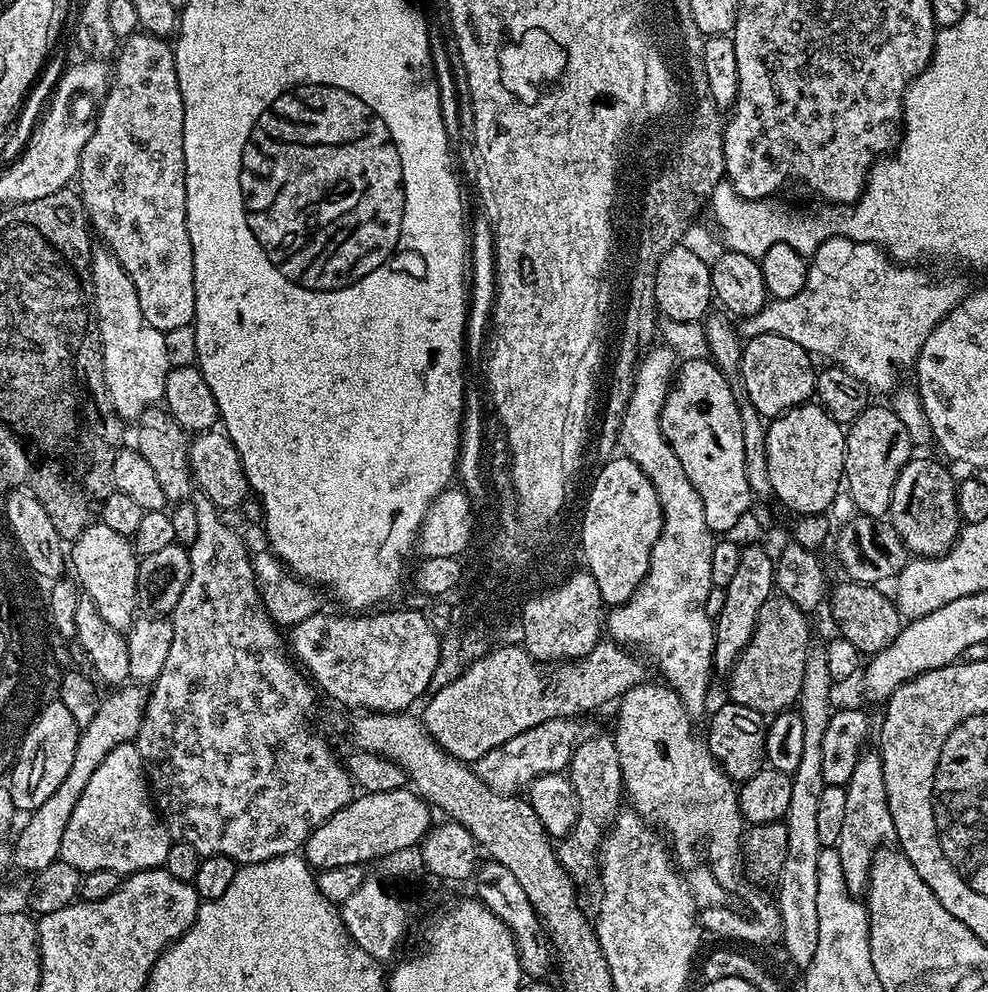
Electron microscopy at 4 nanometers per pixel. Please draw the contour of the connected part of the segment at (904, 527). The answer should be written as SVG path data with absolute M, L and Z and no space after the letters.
M913 458L898 474L898 482L894 486L890 519L894 530L898 530L902 542L913 557L942 556L945 552L951 551L952 545L956 543L956 537L960 535L962 527L960 504L956 500L957 487L957 477L952 477L936 460Z

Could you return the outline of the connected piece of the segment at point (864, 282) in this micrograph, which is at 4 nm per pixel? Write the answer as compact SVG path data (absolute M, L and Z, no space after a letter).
M832 236L810 257L806 286L794 298L769 299L762 310L739 321L741 337L758 334L778 334L798 342L807 352L825 356L833 365L845 368L861 380L873 393L893 393L901 383L900 375L911 369L920 357L926 338L952 310L964 301L970 285L960 276L940 276L935 280L920 266L897 262L877 244Z

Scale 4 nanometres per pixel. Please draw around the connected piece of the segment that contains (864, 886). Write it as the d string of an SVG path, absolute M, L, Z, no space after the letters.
M865 750L860 753L858 766L854 766L854 774L850 774L850 782L846 785L846 819L842 822L842 834L835 847L840 855L846 890L850 895L860 898L867 893L872 860L895 834L894 818L890 818L890 806L886 798L880 753Z

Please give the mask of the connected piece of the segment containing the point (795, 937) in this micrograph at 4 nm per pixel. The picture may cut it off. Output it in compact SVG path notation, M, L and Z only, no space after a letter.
M813 647L808 654L802 690L796 703L802 718L802 757L798 770L792 774L790 806L784 819L787 826L786 861L776 882L777 908L783 922L780 942L800 970L808 969L814 960L814 953L818 951L818 854L822 847L818 842L818 798L825 786L822 778L822 737L826 735L826 726L830 726L834 711L832 688L834 681L830 678L825 649Z

